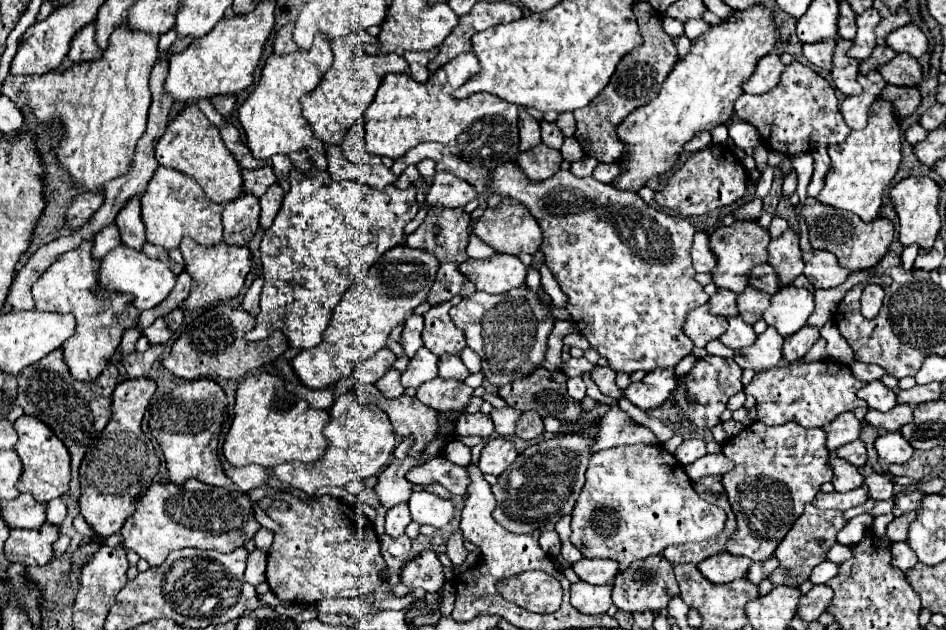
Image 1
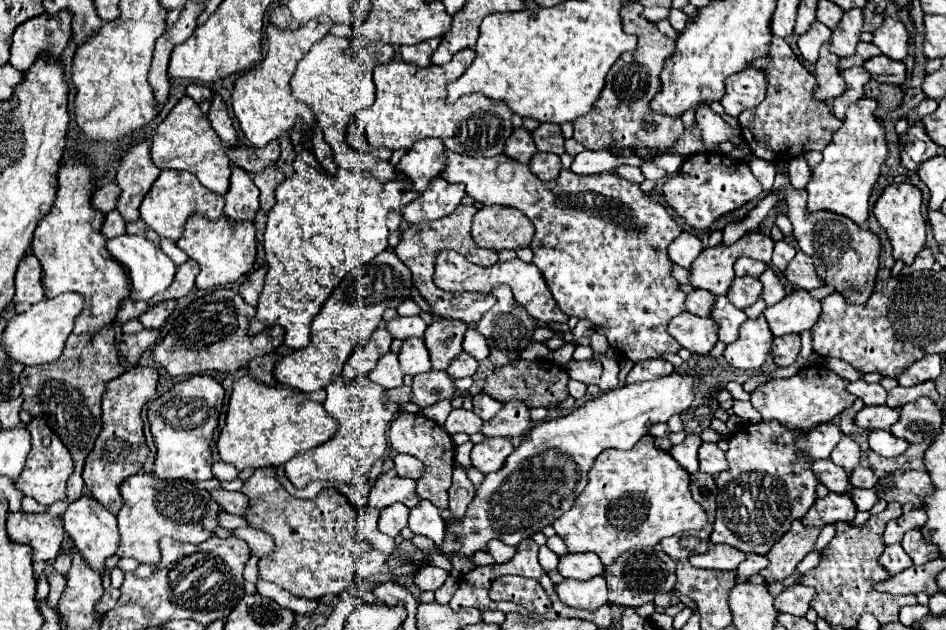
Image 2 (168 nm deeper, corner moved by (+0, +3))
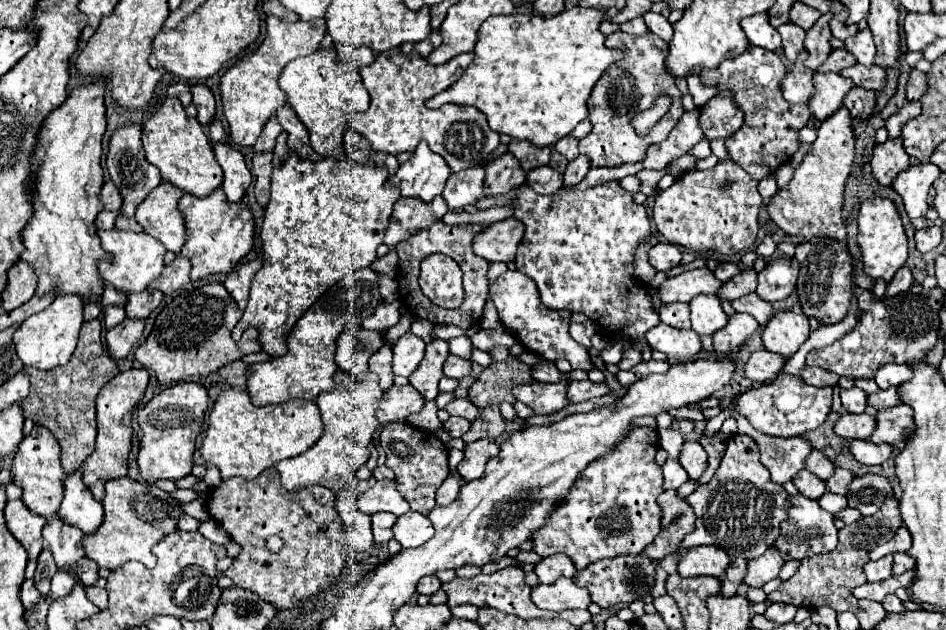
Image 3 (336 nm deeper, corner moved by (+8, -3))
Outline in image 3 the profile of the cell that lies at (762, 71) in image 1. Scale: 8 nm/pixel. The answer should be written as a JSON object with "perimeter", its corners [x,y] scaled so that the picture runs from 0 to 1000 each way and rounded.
{"perimeter":[[[759,144],[742,173],[740,173],[740,202],[746,221],[772,217],[784,198],[786,179],[778,170],[772,144]]]}

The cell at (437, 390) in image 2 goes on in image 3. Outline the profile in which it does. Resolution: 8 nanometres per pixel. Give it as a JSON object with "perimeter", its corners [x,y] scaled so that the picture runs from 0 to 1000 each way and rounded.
{"perimeter":[[[433,608],[425,614],[414,611],[404,630],[397,662],[404,675],[414,668],[429,668],[429,662],[442,656],[448,646],[448,640],[448,627],[444,627]]]}

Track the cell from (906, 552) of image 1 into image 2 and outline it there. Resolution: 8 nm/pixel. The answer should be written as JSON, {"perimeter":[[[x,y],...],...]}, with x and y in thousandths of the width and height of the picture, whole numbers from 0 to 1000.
{"perimeter":[[[947,862],[947,865],[939,865],[939,868],[934,871],[934,878],[930,881],[928,894],[930,894],[941,913],[947,913],[947,910],[960,903],[960,900],[964,897],[964,887],[956,878],[953,865]]]}

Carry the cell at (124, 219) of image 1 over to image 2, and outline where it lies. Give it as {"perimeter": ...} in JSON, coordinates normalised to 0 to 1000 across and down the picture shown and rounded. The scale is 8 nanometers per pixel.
{"perimeter":[[[150,224],[150,227],[137,233],[129,246],[127,265],[123,275],[129,310],[123,325],[123,335],[127,335],[127,341],[131,344],[133,354],[144,351],[148,344],[146,329],[148,329],[152,310],[159,303],[161,290],[167,284],[167,278],[169,278],[169,268],[161,259],[156,224]]]}

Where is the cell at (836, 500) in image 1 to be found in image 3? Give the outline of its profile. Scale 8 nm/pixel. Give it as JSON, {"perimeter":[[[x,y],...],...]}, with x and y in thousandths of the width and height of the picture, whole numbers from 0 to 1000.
{"perimeter":[[[841,786],[835,792],[837,805],[833,808],[833,824],[825,830],[825,852],[820,856],[818,868],[825,871],[825,881],[835,890],[835,887],[852,887],[858,881],[875,878],[884,868],[886,862],[886,840],[882,833],[882,817],[875,817],[865,795],[854,792],[850,786]]]}

